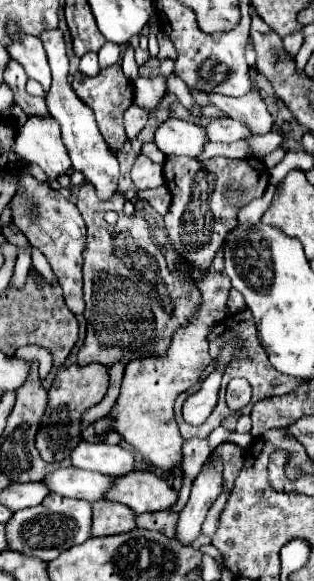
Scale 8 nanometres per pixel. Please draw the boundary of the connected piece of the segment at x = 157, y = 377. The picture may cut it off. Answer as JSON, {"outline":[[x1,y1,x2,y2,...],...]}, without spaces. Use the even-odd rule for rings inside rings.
{"outline":[[180,255,176,257,174,265,182,277,188,275,188,279,194,281,194,285,198,287,202,295,198,313,190,321,190,327,182,327,178,329,178,333,172,335,170,349,164,357,134,359,126,365,122,391,116,401,118,407,114,407,114,429,144,459,150,459,156,467,160,467,166,473,174,471,174,465,180,465,182,461,184,439,180,437,178,425,174,421,174,401,180,393,192,389,198,383,202,371,212,361,208,353,208,333,218,321,222,321,228,315,228,293,232,289,232,283,226,277,226,273,200,273]]}

